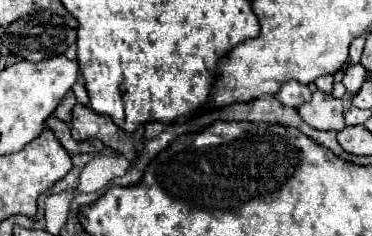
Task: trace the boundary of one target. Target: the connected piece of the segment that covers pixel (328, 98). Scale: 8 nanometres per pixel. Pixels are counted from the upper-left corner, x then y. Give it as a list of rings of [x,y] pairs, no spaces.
[[[315,90],[309,104],[301,104],[297,112],[309,126],[317,130],[343,130],[345,128],[343,102],[327,92]]]

